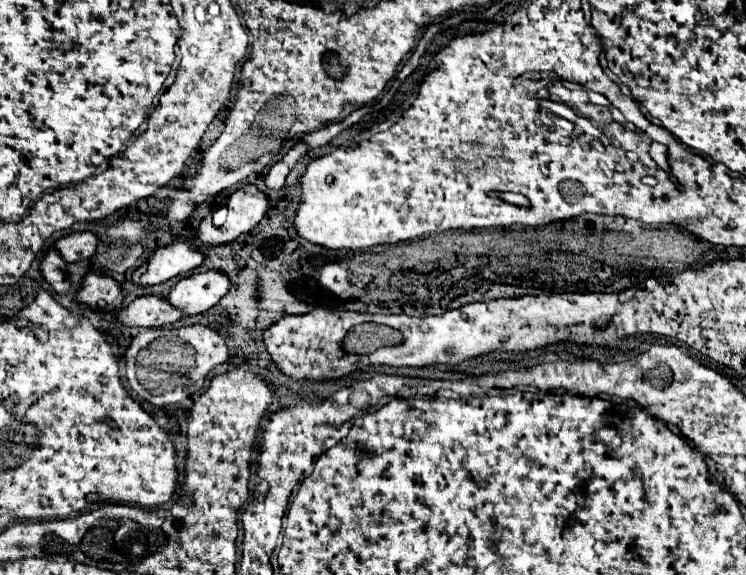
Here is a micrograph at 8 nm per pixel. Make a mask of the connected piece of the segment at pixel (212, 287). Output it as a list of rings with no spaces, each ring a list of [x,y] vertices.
[[[219,271],[195,273],[191,277],[181,279],[165,299],[183,313],[183,317],[205,313],[207,309],[215,307],[219,299],[229,291],[231,281],[227,275]]]

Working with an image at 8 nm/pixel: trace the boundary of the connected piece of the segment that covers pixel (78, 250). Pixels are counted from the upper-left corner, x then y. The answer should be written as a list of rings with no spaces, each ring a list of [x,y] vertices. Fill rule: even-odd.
[[[71,233],[71,235],[61,237],[55,243],[55,249],[59,251],[63,261],[77,263],[77,261],[93,257],[95,243],[99,243],[99,239],[93,233]]]

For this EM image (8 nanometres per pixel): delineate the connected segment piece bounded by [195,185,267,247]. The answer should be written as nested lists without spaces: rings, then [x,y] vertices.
[[[241,185],[233,195],[227,197],[225,207],[229,209],[227,223],[219,229],[211,225],[211,215],[207,215],[195,233],[195,245],[225,245],[235,241],[241,233],[251,231],[267,211],[267,197],[255,185]]]

